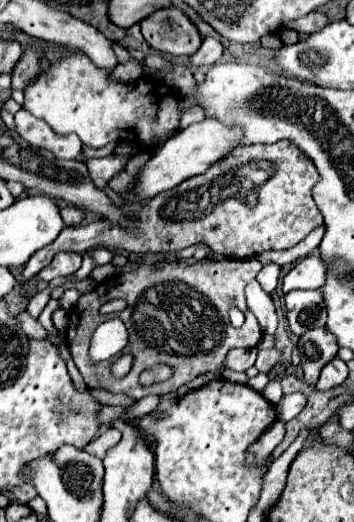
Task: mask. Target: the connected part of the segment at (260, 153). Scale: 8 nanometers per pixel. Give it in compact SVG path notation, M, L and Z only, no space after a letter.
M279 140L275 144L237 148L205 174L187 178L179 186L151 198L149 204L133 216L139 222L135 234L129 234L107 220L97 220L87 226L65 226L51 246L37 250L29 258L21 272L23 282L37 276L61 250L83 254L103 246L133 254L161 254L179 252L187 246L205 242L215 252L245 260L257 258L267 250L293 248L313 228L323 224L323 216L311 196L317 180L319 172L315 170L315 164L293 142Z

